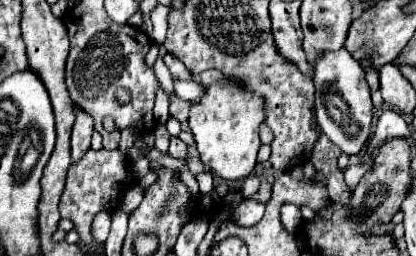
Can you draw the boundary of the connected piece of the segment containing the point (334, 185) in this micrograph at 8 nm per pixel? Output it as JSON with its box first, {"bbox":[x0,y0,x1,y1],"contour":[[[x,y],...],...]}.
{"bbox":[309,134,349,204],"contour":[[[319,134],[317,142],[313,146],[309,162],[315,166],[315,172],[325,182],[329,198],[333,198],[335,202],[347,204],[349,188],[347,188],[347,184],[343,180],[343,172],[337,166],[339,154],[341,154],[341,150],[335,144],[331,144],[323,134]]]}

